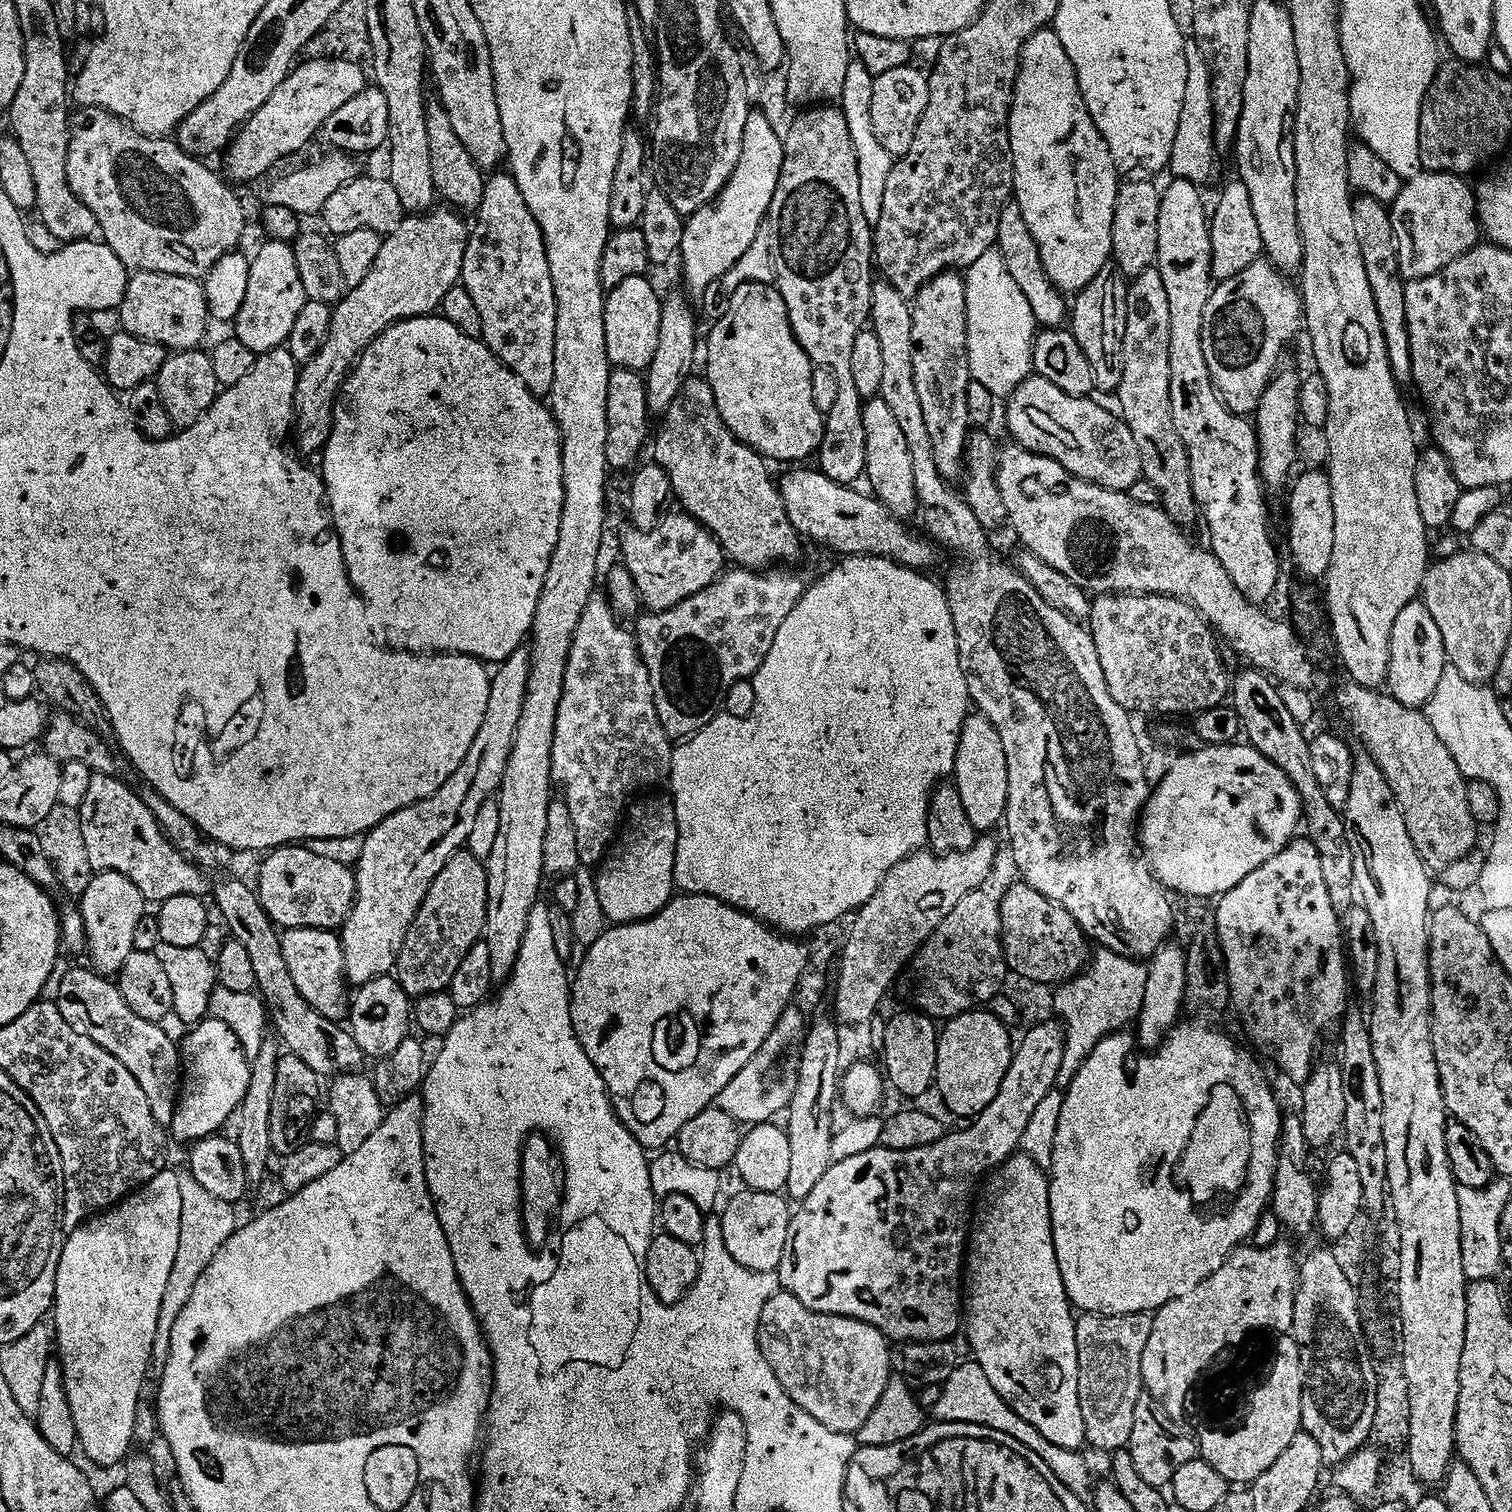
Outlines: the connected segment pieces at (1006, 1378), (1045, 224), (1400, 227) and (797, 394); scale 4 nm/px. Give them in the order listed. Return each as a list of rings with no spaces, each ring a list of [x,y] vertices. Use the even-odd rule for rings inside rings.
[[[1017,1154],[1008,1163],[996,1169],[987,1183],[983,1185],[982,1195],[974,1208],[974,1219],[970,1224],[970,1235],[966,1249],[966,1332],[968,1328],[968,1340],[972,1343],[973,1354],[976,1355],[973,1356],[975,1363],[982,1366],[986,1378],[990,1378],[990,1386],[994,1386],[994,1390],[998,1390],[1000,1397],[1019,1416],[1026,1418],[1026,1422],[1030,1422],[1030,1426],[1034,1426],[1034,1430],[1038,1430],[1038,1434],[1042,1434],[1042,1438],[1046,1438],[1046,1442],[1054,1442],[1054,1446],[1062,1446],[1062,1450],[1080,1452],[1085,1447],[1087,1436],[1086,1422],[1082,1420],[1082,1402],[1078,1398],[1080,1371],[1078,1370],[1078,1338],[1076,1337],[1077,1317],[1074,1315],[1072,1301],[1066,1294],[1066,1286],[1062,1282],[1062,1270],[1058,1270],[1058,1254],[1052,1233],[1049,1183],[1050,1176],[1045,1169],[1040,1168],[1028,1155]]]
[[[1051,27],[1034,34],[1022,50],[1008,133],[1016,175],[1014,202],[1022,210],[1022,218],[1026,218],[1030,234],[1034,234],[1034,242],[1038,242],[1042,266],[1059,292],[1079,294],[1102,275],[1107,269],[1104,267],[1113,259],[1114,214],[1122,177],[1116,171],[1110,146],[1101,138],[1098,126],[1094,126],[1094,118],[1090,118],[1074,62],[1070,62],[1062,38],[1058,38]]]
[[[1421,171],[1419,176],[1405,183],[1396,201],[1390,205],[1394,234],[1398,234],[1400,275],[1405,281],[1430,278],[1430,274],[1438,274],[1446,266],[1450,266],[1450,262],[1481,243],[1482,225],[1477,211],[1476,193],[1473,185],[1468,185],[1468,182],[1465,177],[1452,176],[1448,172]]]
[[[744,284],[741,288],[735,289],[730,302],[730,310],[726,318],[711,325],[712,333],[708,336],[708,373],[706,379],[713,388],[714,398],[717,399],[718,413],[722,420],[729,427],[730,431],[747,447],[755,450],[765,461],[781,460],[784,464],[792,464],[795,460],[808,460],[817,455],[820,451],[820,444],[824,440],[825,413],[818,410],[814,404],[814,382],[812,374],[814,365],[806,350],[796,340],[796,335],[790,324],[790,314],[786,310],[786,302],[782,298],[779,288],[770,284]]]

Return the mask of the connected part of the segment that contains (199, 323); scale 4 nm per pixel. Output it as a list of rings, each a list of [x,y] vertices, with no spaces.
[[[138,272],[129,279],[118,315],[127,335],[149,340],[173,353],[199,349],[208,332],[208,324],[210,325],[203,283],[157,272]]]

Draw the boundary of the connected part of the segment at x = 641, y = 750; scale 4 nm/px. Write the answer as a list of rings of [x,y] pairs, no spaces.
[[[593,595],[574,636],[566,668],[562,706],[558,708],[552,755],[552,782],[559,791],[560,788],[564,791],[562,796],[577,835],[578,858],[584,866],[599,865],[608,855],[630,805],[644,794],[639,792],[669,779],[674,751],[673,741],[658,718],[654,686],[640,656],[640,645],[636,643],[635,635],[620,625],[623,624],[621,617],[612,608],[611,599],[601,596]]]

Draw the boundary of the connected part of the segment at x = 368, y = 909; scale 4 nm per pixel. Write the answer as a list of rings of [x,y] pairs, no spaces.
[[[527,647],[510,654],[510,658],[495,669],[490,686],[490,706],[486,706],[486,718],[482,718],[482,730],[478,730],[478,738],[474,738],[470,754],[466,754],[462,766],[458,766],[450,782],[446,782],[446,786],[442,786],[438,794],[426,798],[421,804],[415,804],[406,810],[398,810],[398,814],[386,818],[386,822],[373,828],[363,839],[362,858],[354,865],[356,902],[348,919],[342,925],[344,974],[349,985],[361,986],[372,979],[389,975],[397,967],[400,951],[406,942],[407,931],[410,930],[427,891],[433,886],[434,880],[438,878],[438,874],[441,874],[452,856],[467,845],[482,806],[499,793],[506,774],[506,766],[510,762],[510,754],[514,750],[518,724],[522,722],[531,669],[532,654]]]

